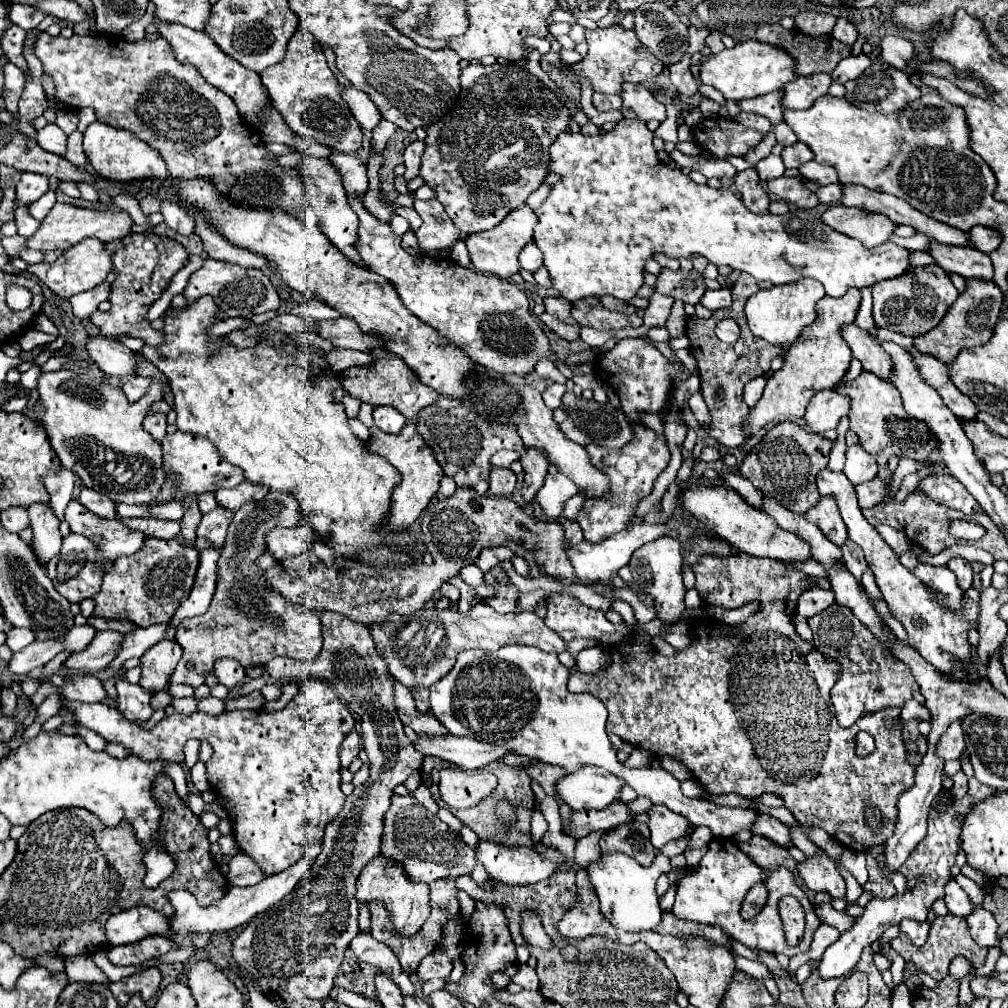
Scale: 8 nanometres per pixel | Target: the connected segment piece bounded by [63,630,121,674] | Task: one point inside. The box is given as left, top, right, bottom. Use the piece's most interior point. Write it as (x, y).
(99, 653)

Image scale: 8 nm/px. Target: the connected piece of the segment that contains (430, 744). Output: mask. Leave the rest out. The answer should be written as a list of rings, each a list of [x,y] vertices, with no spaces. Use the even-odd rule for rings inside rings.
[[[419,736],[415,748],[421,754],[437,756],[451,764],[461,766],[463,770],[479,770],[489,766],[491,762],[499,762],[509,754],[509,748],[487,744],[475,738],[459,738],[459,736]]]

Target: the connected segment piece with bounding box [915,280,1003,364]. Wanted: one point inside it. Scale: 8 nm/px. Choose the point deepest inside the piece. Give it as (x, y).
(970, 322)

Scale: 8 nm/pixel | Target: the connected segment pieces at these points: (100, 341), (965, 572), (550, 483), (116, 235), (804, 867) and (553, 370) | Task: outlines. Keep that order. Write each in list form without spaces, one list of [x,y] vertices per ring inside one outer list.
[[[95,336],[87,342],[85,348],[89,352],[89,358],[107,376],[125,378],[125,376],[137,374],[137,364],[135,364],[133,350],[129,350],[121,342],[115,342],[115,340],[103,338],[103,336]]]
[[[953,558],[951,562],[947,562],[947,568],[955,572],[957,580],[959,580],[959,586],[963,590],[969,590],[971,588],[971,580],[973,580],[973,570],[971,570],[971,564],[963,558]]]
[[[551,466],[545,484],[537,492],[537,504],[541,506],[543,514],[549,520],[559,522],[563,518],[565,502],[577,492],[579,490],[573,486],[573,482],[569,482],[569,478],[565,478],[565,474],[561,474],[559,470],[555,470],[555,466]]]
[[[57,202],[49,214],[41,220],[37,232],[27,238],[27,248],[33,248],[33,250],[67,250],[75,244],[79,244],[81,240],[85,238],[97,238],[101,242],[115,242],[115,240],[121,240],[125,238],[127,234],[131,234],[131,226],[133,226],[133,220],[127,212],[115,212],[115,210],[105,210],[105,212],[97,212],[97,210],[85,210],[85,208],[77,208],[77,206],[71,206],[71,204],[63,204],[63,202]]]
[[[813,854],[805,862],[799,862],[797,870],[809,890],[829,892],[831,898],[845,896],[845,880],[839,874],[839,870],[835,868],[835,864],[829,862],[829,856]]]
[[[541,359],[535,366],[535,371],[545,379],[565,385],[567,379],[549,359]]]

